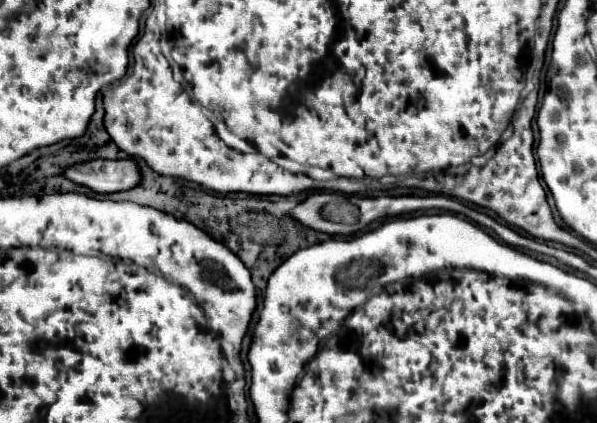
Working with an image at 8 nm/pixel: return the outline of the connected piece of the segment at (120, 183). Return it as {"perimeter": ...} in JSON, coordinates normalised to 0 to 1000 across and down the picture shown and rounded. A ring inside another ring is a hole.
{"perimeter":[[[159,376],[116,395],[112,423],[156,447],[159,456],[193,456],[233,437],[233,385],[226,376]]]}

